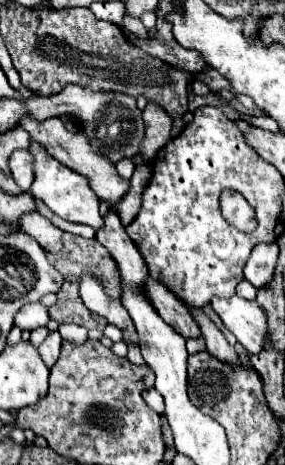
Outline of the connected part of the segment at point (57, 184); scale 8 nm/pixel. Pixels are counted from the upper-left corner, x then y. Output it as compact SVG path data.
M32 142L30 144L30 150L36 158L36 164L34 164L34 184L32 184L32 194L40 200L44 200L44 204L54 212L58 214L60 218L68 220L68 222L78 222L78 224L88 224L92 226L94 230L100 230L104 226L104 220L98 212L98 206L100 206L100 200L96 196L96 192L90 188L90 182L86 180L86 176L74 172L72 168L60 164L56 158L52 158L46 148L42 144L36 144Z

